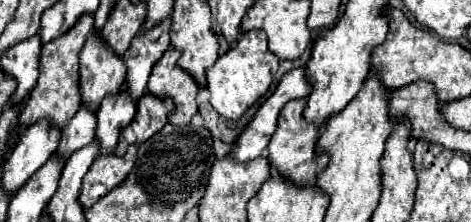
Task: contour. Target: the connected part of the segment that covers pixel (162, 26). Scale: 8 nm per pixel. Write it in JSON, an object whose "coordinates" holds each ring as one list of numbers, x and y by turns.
{"coordinates":[[167,16,149,30,141,30,133,38,129,50,123,54,123,60,127,64,127,88,133,98,141,98,145,94,153,64,165,54,165,50,171,44,169,30,171,16]]}

